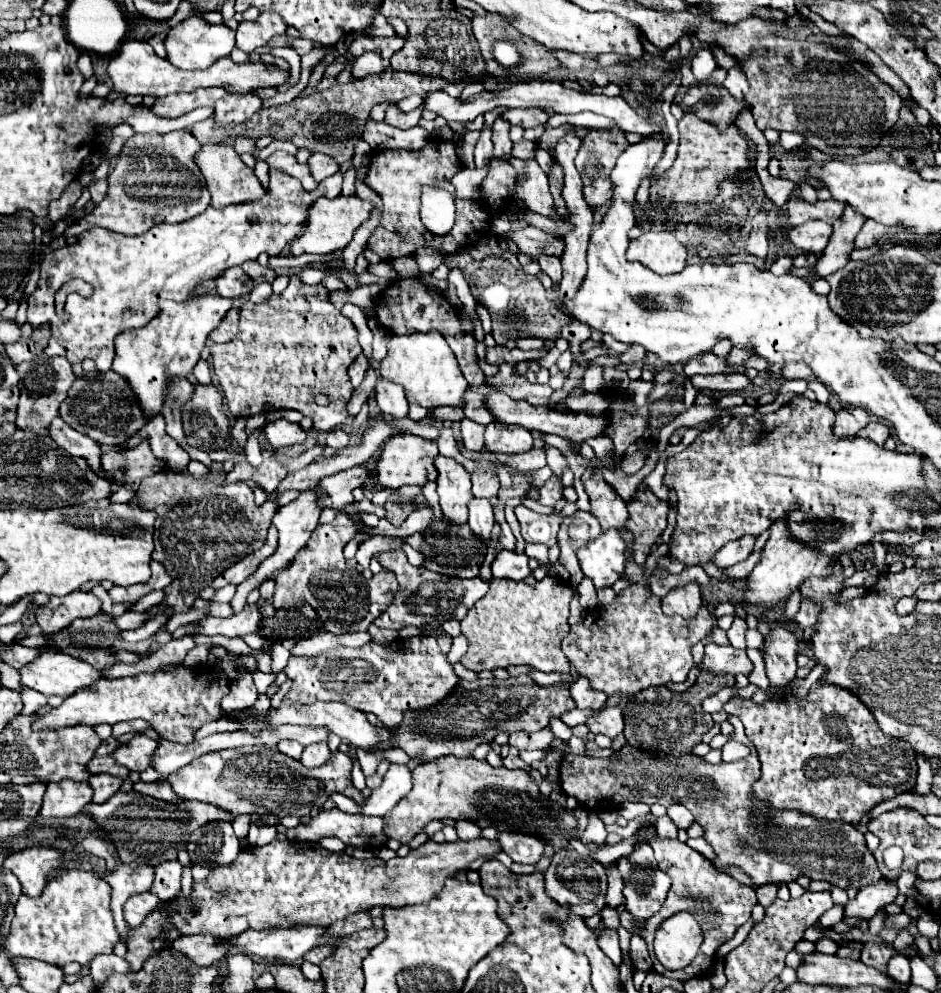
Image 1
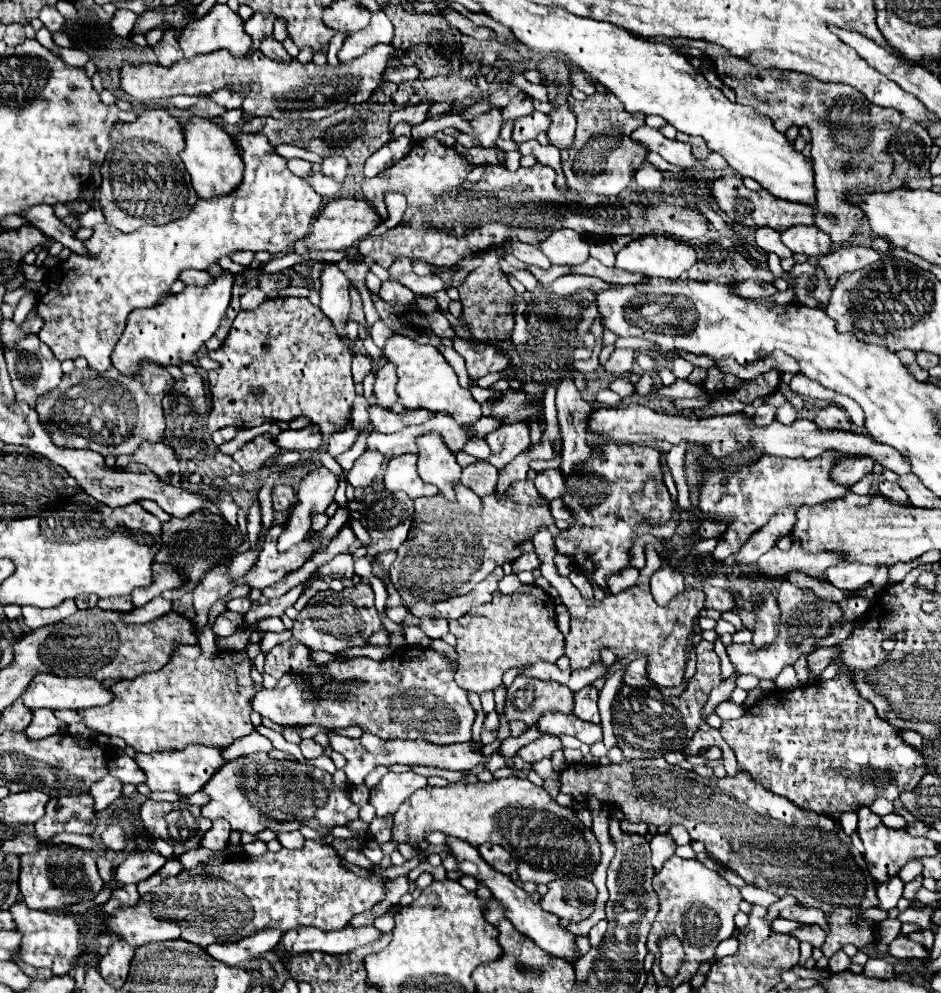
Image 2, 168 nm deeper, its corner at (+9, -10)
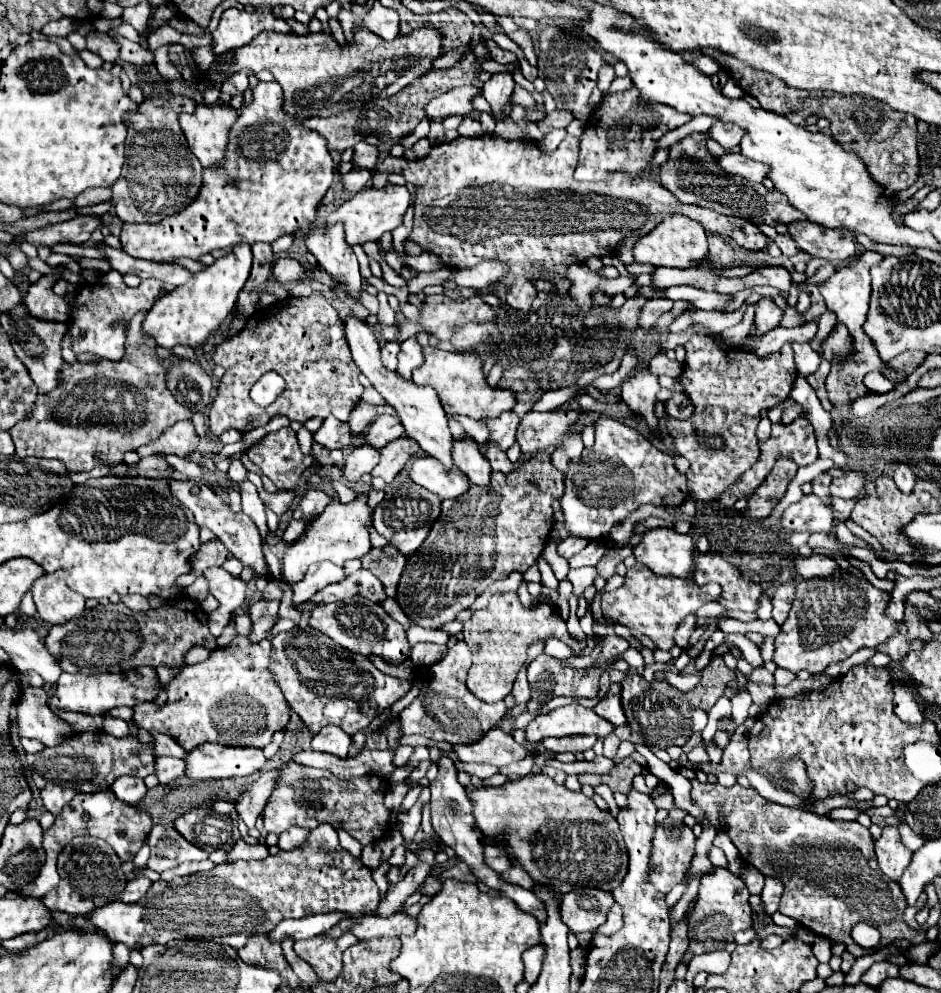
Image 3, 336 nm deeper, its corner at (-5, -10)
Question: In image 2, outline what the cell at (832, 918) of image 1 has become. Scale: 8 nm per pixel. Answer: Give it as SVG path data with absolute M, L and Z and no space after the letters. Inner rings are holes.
M777 917L773 921L771 928L776 933L788 934L792 930L796 930L798 928L801 928L802 926L805 926L805 924L800 923L798 921L793 921L793 920Z

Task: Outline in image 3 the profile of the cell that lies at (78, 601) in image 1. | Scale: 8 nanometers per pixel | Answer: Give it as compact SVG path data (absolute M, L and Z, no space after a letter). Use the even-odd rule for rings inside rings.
M66 572L46 574L30 588L38 616L48 624L64 624L84 612L86 598L62 584L62 576L66 576Z

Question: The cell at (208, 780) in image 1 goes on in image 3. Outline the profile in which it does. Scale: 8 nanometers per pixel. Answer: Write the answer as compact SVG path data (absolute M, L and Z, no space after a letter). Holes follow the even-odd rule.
M292 760L282 762L280 778L270 794L262 822L266 832L282 834L292 826L314 830L318 824L330 824L334 830L346 830L362 846L380 840L388 832L388 810L384 808L384 784L378 776L360 776L352 780L338 780L330 770L308 768Z

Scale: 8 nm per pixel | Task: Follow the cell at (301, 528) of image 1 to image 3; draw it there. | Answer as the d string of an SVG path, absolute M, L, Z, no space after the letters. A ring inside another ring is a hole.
M358 446L356 450L350 452L348 458L350 460L342 468L342 478L346 482L358 482L362 478L362 474L372 472L372 468L378 464L378 450Z

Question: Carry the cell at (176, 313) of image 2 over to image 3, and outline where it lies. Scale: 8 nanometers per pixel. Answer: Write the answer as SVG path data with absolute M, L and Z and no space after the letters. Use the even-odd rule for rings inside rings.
M248 244L234 246L234 252L228 256L218 258L212 266L206 270L194 274L194 278L176 290L164 294L154 308L146 314L146 320L142 324L142 332L156 340L158 346L172 350L174 346L190 346L198 348L202 346L212 334L222 330L222 324L232 314L238 294L244 288L244 282L248 280L252 266L252 252Z

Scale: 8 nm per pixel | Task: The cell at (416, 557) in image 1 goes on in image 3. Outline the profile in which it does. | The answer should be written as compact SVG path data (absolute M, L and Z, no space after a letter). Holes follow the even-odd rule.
M328 416L324 420L324 424L320 426L318 432L312 434L314 442L318 442L320 446L334 450L334 448L346 448L352 444L352 432L348 428L346 422L336 420L334 416Z

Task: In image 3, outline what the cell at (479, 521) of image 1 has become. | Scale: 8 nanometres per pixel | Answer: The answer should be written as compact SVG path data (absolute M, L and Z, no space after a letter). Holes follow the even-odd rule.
M464 434L464 440L454 442L452 458L458 470L470 480L470 484L490 488L492 468L488 460L478 452L478 444L468 434Z

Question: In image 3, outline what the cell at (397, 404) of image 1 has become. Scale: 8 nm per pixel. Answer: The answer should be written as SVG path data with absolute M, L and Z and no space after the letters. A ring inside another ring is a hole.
M408 338L402 342L400 346L400 354L398 354L398 374L404 378L404 380L412 380L412 370L416 366L420 366L424 360L422 356L422 348L418 346L416 338Z

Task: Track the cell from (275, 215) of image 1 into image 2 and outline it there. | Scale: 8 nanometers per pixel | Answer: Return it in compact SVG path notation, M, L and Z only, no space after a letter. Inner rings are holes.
M238 130L234 132L234 144L244 160L244 176L242 176L242 184L238 184L238 188L230 196L222 196L214 200L198 198L198 202L194 204L192 212L186 218L174 220L174 224L166 224L166 226L148 224L132 234L124 234L110 224L98 224L94 228L92 238L86 242L94 258L72 254L62 264L60 270L62 276L60 274L50 276L48 284L54 286L36 304L38 314L46 322L38 336L44 344L54 346L54 354L60 362L84 356L88 360L88 366L94 368L96 372L110 368L110 352L114 350L114 344L124 332L128 314L132 310L158 304L160 298L164 298L170 292L172 282L178 278L182 270L188 268L204 270L216 264L218 258L230 256L238 250L252 250L252 252L266 250L272 256L282 256L292 250L296 240L304 238L310 232L310 224L320 210L320 202L322 202L320 194L316 194L314 188L306 184L306 180L290 172L290 168L286 166L286 158L274 152L274 146L268 142L264 132L248 134Z

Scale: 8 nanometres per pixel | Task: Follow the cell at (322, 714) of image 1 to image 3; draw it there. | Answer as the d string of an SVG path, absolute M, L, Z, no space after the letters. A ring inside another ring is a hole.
M492 728L484 738L480 738L474 744L452 746L452 752L462 762L478 762L478 764L494 764L494 766L506 766L510 762L528 756L526 746L518 744L510 734L504 734L498 728Z

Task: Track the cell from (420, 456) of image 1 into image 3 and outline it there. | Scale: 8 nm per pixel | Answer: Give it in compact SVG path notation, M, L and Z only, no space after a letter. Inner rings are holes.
M420 456L414 460L410 468L410 480L440 498L456 498L468 490L468 480L460 476L458 468L452 468L450 474L444 472L444 468L432 460L430 456Z

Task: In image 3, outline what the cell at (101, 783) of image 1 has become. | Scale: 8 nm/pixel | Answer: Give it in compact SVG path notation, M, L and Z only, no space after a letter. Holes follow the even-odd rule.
M120 776L114 784L112 784L112 792L116 794L116 798L120 802L126 802L130 806L136 806L144 794L146 794L146 786L144 780L140 778L132 778L132 776Z

